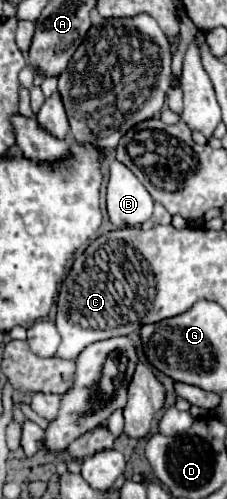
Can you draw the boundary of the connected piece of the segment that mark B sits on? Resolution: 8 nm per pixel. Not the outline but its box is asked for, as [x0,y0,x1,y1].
[108,160,154,228]

